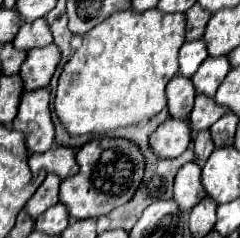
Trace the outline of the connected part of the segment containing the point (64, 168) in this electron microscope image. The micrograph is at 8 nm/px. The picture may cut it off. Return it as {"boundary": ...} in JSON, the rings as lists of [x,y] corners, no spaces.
{"boundary":[[[55,144],[49,152],[31,154],[29,166],[33,172],[39,172],[39,170],[55,172],[63,180],[79,172],[79,166],[75,160],[75,148],[73,146],[61,146],[61,144]]]}

